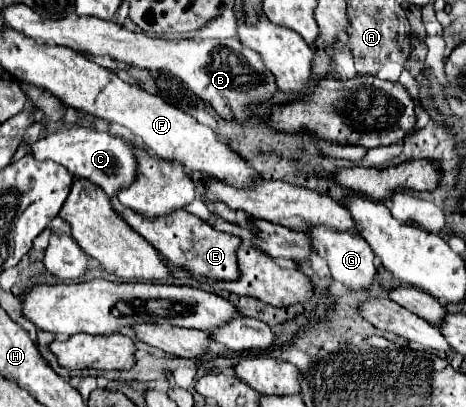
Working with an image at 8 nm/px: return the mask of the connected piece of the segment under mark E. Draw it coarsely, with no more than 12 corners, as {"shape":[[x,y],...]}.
{"shape":[[114,209],[174,267],[236,281],[242,241],[184,209]]}

